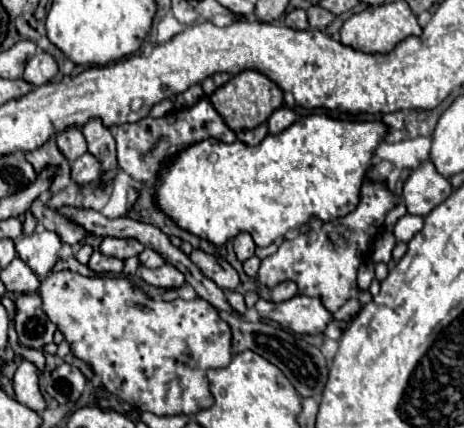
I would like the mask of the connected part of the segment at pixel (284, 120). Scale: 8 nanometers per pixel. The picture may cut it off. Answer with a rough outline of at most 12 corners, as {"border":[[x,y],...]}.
{"border":[[287,107],[277,109],[267,125],[269,133],[281,133],[295,121]]}

